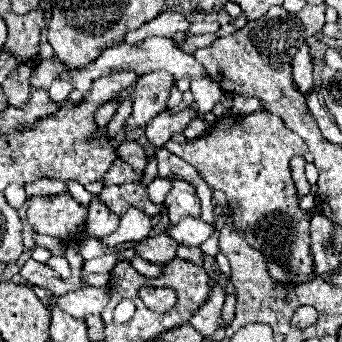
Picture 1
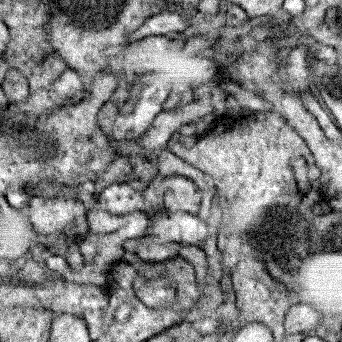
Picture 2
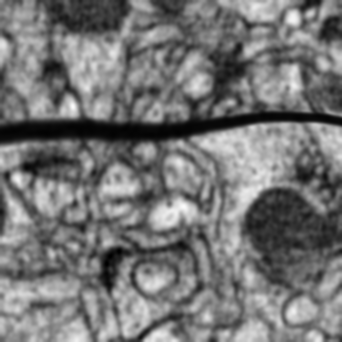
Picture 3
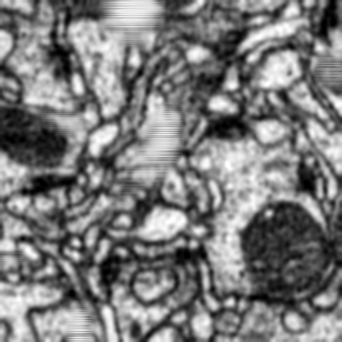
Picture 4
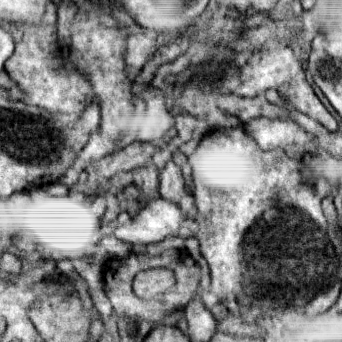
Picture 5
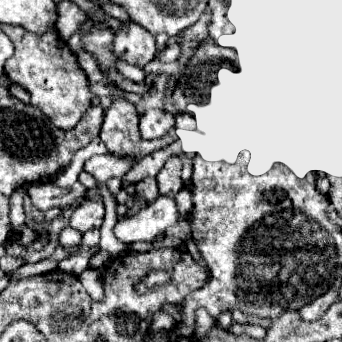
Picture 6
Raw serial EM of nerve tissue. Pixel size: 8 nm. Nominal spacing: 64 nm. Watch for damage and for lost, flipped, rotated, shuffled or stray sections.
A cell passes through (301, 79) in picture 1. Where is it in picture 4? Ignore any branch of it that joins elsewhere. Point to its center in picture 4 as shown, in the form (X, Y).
(282, 68)

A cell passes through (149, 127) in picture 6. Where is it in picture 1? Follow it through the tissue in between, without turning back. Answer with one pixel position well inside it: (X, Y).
(154, 89)

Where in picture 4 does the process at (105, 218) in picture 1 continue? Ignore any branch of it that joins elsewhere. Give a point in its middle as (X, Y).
(123, 220)

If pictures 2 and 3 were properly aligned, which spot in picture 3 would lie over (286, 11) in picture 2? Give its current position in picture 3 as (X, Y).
(285, 22)

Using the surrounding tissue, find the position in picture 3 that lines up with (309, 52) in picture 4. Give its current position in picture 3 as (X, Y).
(308, 65)

